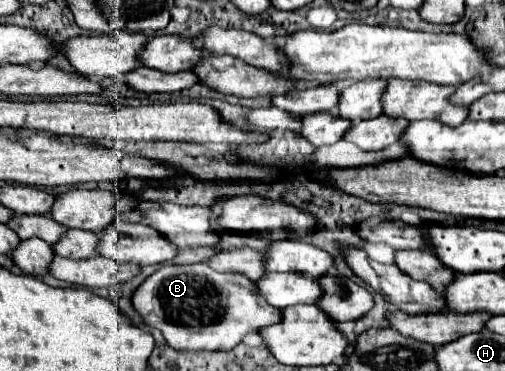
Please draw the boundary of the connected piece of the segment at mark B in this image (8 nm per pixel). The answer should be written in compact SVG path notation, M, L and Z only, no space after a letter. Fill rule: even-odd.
M205 263L163 265L135 289L131 301L143 321L161 329L177 351L229 351L239 345L245 333L281 321L281 309L271 307L255 293L253 281L235 273L213 271Z

